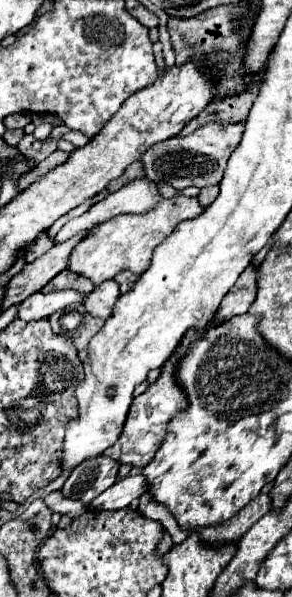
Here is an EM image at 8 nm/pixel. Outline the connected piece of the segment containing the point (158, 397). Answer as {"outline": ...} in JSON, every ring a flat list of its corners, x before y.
{"outline":[[189,331,185,335,183,343,179,345,179,351,161,369,161,377,153,385,149,385,149,389,143,395,133,399,125,427,123,427,123,433,113,447,103,451,105,457,111,457,121,465,127,463,127,465,133,465,133,467,143,467,153,459,153,455,155,455,155,451,157,451,157,447,163,439,163,431,167,429,167,423,171,421,171,417,175,413,179,413,187,407,187,399,183,397,183,391,181,391,181,387,177,387,177,381,175,381,175,363,183,355,183,351,187,351,191,341,195,341,195,339,197,339,197,331]]}

